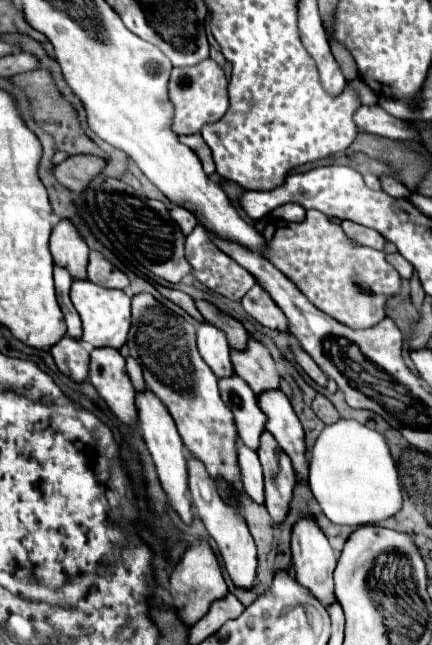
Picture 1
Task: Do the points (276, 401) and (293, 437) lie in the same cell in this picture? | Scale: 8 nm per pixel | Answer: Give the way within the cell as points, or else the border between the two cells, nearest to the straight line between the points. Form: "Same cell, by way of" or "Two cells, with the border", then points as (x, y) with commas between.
Same cell, by way of (293, 428)

